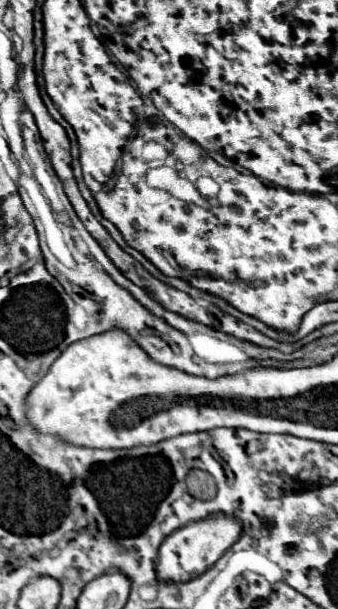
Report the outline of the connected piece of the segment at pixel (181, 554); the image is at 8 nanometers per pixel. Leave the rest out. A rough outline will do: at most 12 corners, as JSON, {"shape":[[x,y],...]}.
{"shape":[[223,514],[191,522],[159,546],[161,582],[189,582],[241,534]]}

